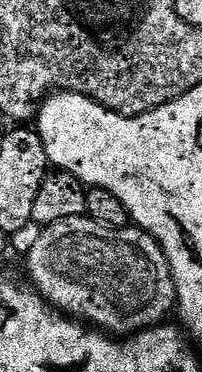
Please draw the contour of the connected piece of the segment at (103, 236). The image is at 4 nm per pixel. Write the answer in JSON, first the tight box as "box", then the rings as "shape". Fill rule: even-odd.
{"box":[27,216,177,335],"shape":[[[90,216],[65,219],[42,230],[43,233],[31,245],[27,253],[27,269],[31,272],[34,288],[54,308],[82,319],[111,335],[130,335],[141,329],[150,329],[160,324],[167,312],[177,305],[175,280],[163,254],[163,248],[138,227],[110,229],[99,221],[90,221]]]}

